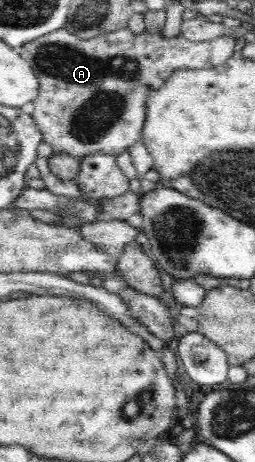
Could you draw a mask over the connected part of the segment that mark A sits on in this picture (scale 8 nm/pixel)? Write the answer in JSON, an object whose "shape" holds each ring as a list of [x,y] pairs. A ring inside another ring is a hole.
{"shape":[[[65,27],[59,28],[37,40],[24,44],[18,51],[29,63],[38,78],[40,89],[33,100],[35,110],[32,114],[35,125],[43,134],[43,141],[49,143],[55,153],[67,153],[70,156],[87,158],[93,153],[105,153],[119,158],[120,154],[142,139],[143,126],[147,118],[145,101],[177,69],[213,68],[223,64],[238,53],[239,43],[223,37],[211,42],[189,42],[183,35],[165,38],[159,33],[131,32],[121,28],[115,32],[105,32],[89,40],[81,40]]]}

